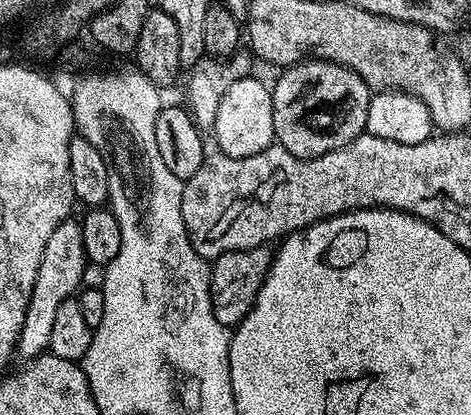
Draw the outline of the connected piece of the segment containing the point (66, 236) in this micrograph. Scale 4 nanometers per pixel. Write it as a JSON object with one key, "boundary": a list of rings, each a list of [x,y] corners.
{"boundary":[[[67,218],[56,226],[56,230],[52,230],[48,238],[48,246],[40,258],[36,286],[32,290],[24,326],[18,339],[16,352],[19,357],[22,355],[26,356],[22,358],[37,358],[49,349],[52,338],[52,318],[56,318],[56,310],[60,308],[60,302],[73,297],[79,291],[86,268],[88,269],[88,261],[84,254],[81,223],[77,219]]]}

